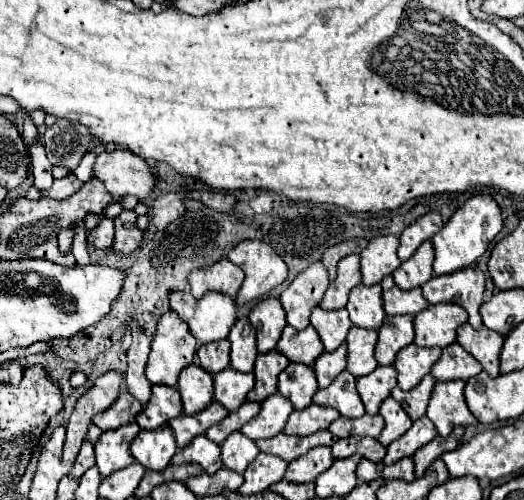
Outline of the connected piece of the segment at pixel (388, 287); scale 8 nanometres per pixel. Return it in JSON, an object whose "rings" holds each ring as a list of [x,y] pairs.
{"rings":[[[385,276],[381,282],[383,286],[383,302],[385,302],[385,312],[389,316],[397,314],[419,314],[423,312],[429,304],[421,294],[421,288],[411,288],[411,290],[401,290],[395,282],[393,276]]]}

